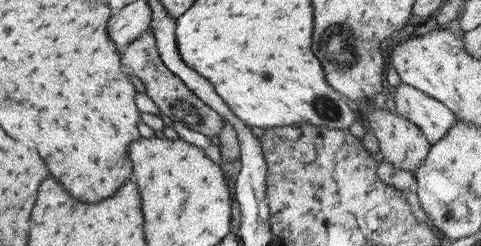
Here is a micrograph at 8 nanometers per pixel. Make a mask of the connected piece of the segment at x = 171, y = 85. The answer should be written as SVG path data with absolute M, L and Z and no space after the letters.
M147 28L139 37L127 44L125 51L119 54L121 66L137 83L138 87L144 92L155 107L169 117L171 121L180 123L197 133L203 133L207 137L217 136L223 127L223 121L219 115L215 115L210 107L207 107L201 99L197 99L190 89L163 65L158 51L156 50L155 40L151 34L151 28Z

